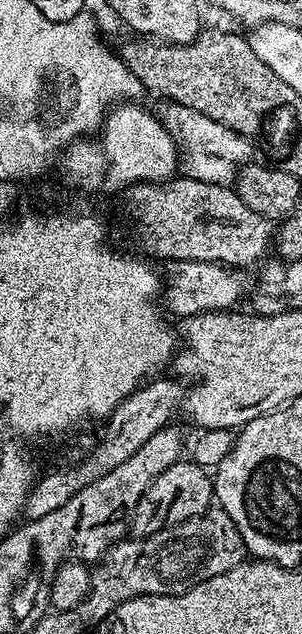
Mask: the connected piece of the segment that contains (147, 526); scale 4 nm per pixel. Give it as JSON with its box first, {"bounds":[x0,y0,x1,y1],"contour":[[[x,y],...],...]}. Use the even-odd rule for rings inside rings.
{"bounds":[131,460,213,538],"contour":[[[179,460],[163,471],[147,488],[147,492],[143,492],[139,504],[135,504],[131,523],[132,537],[146,538],[166,526],[178,526],[188,518],[197,518],[210,509],[213,501],[213,479],[210,471],[192,460]]]}

